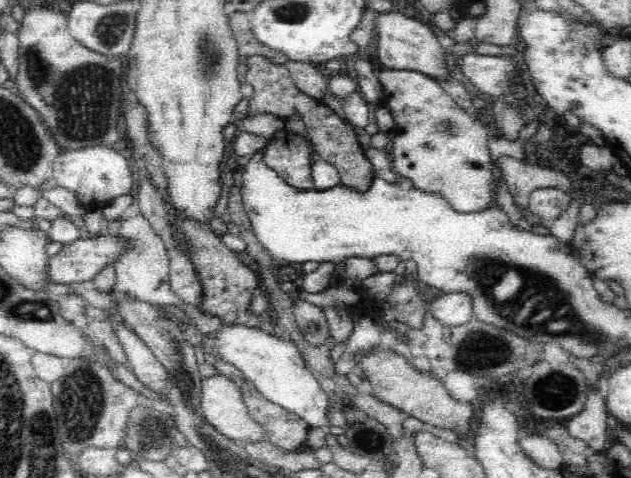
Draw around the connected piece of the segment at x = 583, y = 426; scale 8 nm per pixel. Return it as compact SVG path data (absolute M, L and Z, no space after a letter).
M598 386L589 388L584 409L572 417L566 429L571 437L587 444L589 451L605 452L608 441L608 428L612 420L605 407L605 397L600 394Z

